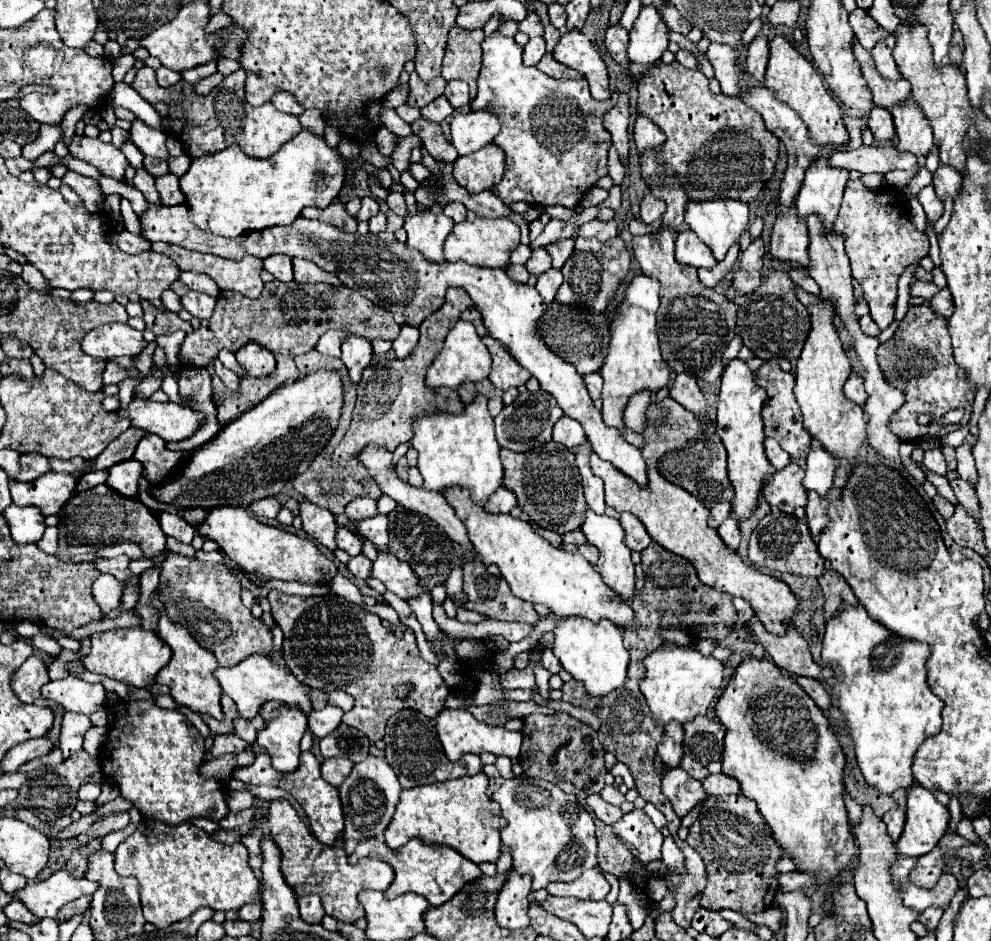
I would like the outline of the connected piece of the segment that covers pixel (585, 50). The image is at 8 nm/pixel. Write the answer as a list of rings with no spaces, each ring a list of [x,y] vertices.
[[[570,30],[568,34],[564,34],[552,54],[560,64],[584,74],[584,78],[590,82],[590,92],[596,100],[610,98],[612,92],[608,84],[606,64],[580,30]]]

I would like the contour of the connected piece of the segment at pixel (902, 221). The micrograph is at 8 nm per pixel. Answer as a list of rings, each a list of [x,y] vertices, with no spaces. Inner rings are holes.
[[[848,180],[844,188],[844,198],[842,206],[838,212],[838,218],[834,222],[834,230],[842,232],[846,236],[846,256],[850,258],[850,268],[852,268],[852,278],[862,286],[864,300],[870,306],[870,316],[880,328],[888,328],[894,320],[894,310],[896,310],[896,296],[898,296],[898,278],[902,272],[920,262],[924,256],[928,256],[928,236],[920,230],[910,220],[910,206],[908,198],[904,196],[902,190],[884,186],[880,190],[868,190],[862,180]]]

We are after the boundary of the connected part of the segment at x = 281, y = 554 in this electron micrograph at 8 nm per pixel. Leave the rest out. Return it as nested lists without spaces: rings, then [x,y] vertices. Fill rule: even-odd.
[[[222,506],[208,512],[204,522],[198,524],[198,534],[206,536],[208,540],[214,540],[220,550],[240,566],[244,566],[248,572],[256,572],[262,578],[274,578],[274,580],[298,580],[298,582],[312,582],[322,580],[328,582],[338,572],[336,564],[326,558],[312,540],[296,536],[292,532],[286,532],[276,526],[268,526],[252,518],[244,508],[240,506]]]

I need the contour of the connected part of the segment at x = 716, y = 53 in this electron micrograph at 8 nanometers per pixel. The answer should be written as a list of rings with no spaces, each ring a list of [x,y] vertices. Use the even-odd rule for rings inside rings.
[[[712,42],[708,48],[708,60],[714,66],[714,74],[716,80],[722,86],[722,94],[730,96],[730,98],[738,98],[746,92],[744,86],[740,86],[742,80],[742,72],[736,64],[738,56],[740,56],[740,48],[730,48],[726,44],[716,44]]]

